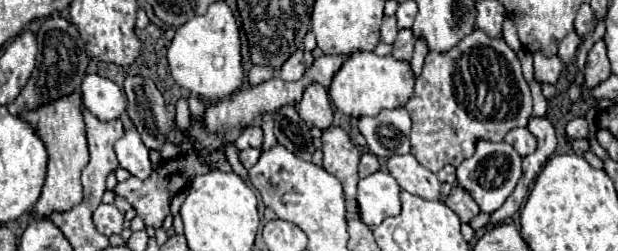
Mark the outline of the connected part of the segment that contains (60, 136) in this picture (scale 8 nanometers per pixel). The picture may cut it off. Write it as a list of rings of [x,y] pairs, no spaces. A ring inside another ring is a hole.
[[[80,92],[70,94],[70,98],[62,98],[62,102],[54,102],[54,106],[44,106],[42,110],[36,110],[34,114],[26,114],[26,124],[30,124],[38,136],[44,140],[48,150],[48,172],[46,182],[42,188],[42,196],[38,198],[32,214],[48,218],[54,212],[66,212],[72,210],[76,204],[82,202],[82,184],[80,184],[80,172],[88,164],[88,146],[86,146],[86,132],[84,132],[84,120],[80,112],[82,100]]]

